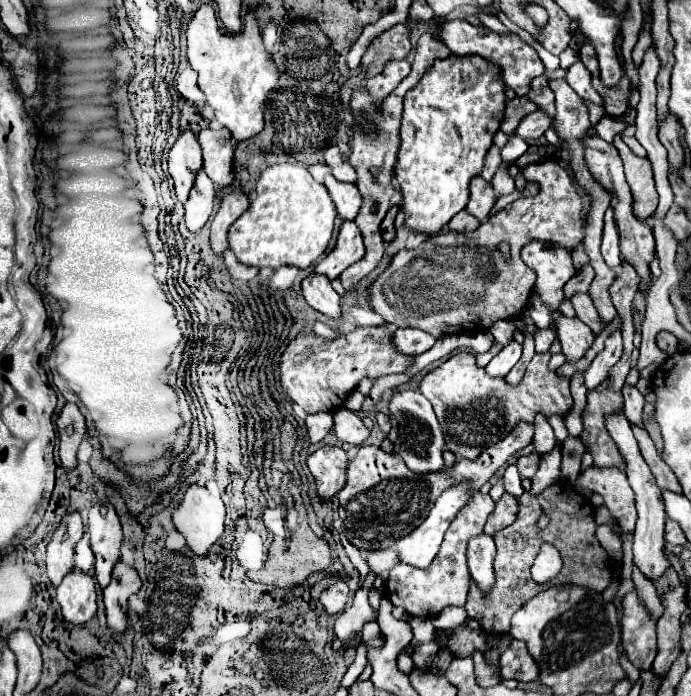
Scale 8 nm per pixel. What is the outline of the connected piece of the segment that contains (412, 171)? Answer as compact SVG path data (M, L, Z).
M449 56L445 60L439 60L435 62L435 66L431 70L427 70L427 74L421 78L421 82L409 90L405 94L405 110L403 110L403 122L401 122L401 146L399 146L399 154L397 154L397 164L395 164L395 178L401 186L401 196L403 196L403 214L405 214L405 226L415 230L417 234L437 234L443 230L443 226L455 216L459 214L465 206L467 206L467 200L469 200L469 182L473 176L477 176L481 170L483 170L483 164L485 164L485 154L489 150L489 146L493 144L493 134L499 130L499 124L501 124L501 118L503 118L503 106L505 106L505 84L501 82L501 74L499 74L499 68L489 64L487 60L479 58L479 56Z

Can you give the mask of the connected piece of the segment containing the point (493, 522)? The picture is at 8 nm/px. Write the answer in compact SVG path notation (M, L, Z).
M505 492L497 502L495 502L495 510L489 514L487 524L485 524L485 532L487 534L495 534L497 530L509 526L511 522L515 522L517 516L517 498L511 496L509 492Z

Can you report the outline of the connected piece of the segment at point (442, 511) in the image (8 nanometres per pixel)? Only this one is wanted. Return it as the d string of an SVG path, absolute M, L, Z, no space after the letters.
M467 484L445 490L437 498L427 520L399 540L399 562L417 568L429 566L441 546L441 536L447 532L451 520L461 510L461 506L467 504L469 498L471 492L467 490Z

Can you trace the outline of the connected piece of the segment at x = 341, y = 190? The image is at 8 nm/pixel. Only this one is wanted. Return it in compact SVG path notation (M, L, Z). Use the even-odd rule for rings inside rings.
M333 176L325 178L325 186L329 190L331 200L337 206L339 216L345 220L353 220L361 208L361 194L359 194L357 186L347 184L347 182L339 182Z

